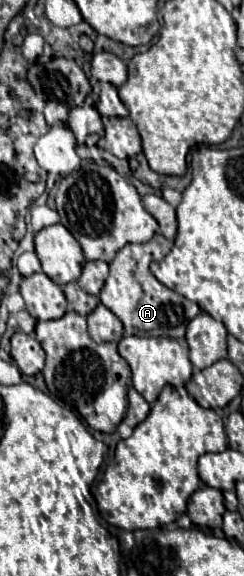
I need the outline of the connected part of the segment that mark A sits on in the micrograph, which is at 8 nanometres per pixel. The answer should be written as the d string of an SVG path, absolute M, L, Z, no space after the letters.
M156 233L146 245L124 245L110 261L110 275L100 291L100 301L122 321L124 335L164 335L182 339L186 325L200 313L200 307L162 285L148 269L152 261L160 261L170 249L170 239Z

